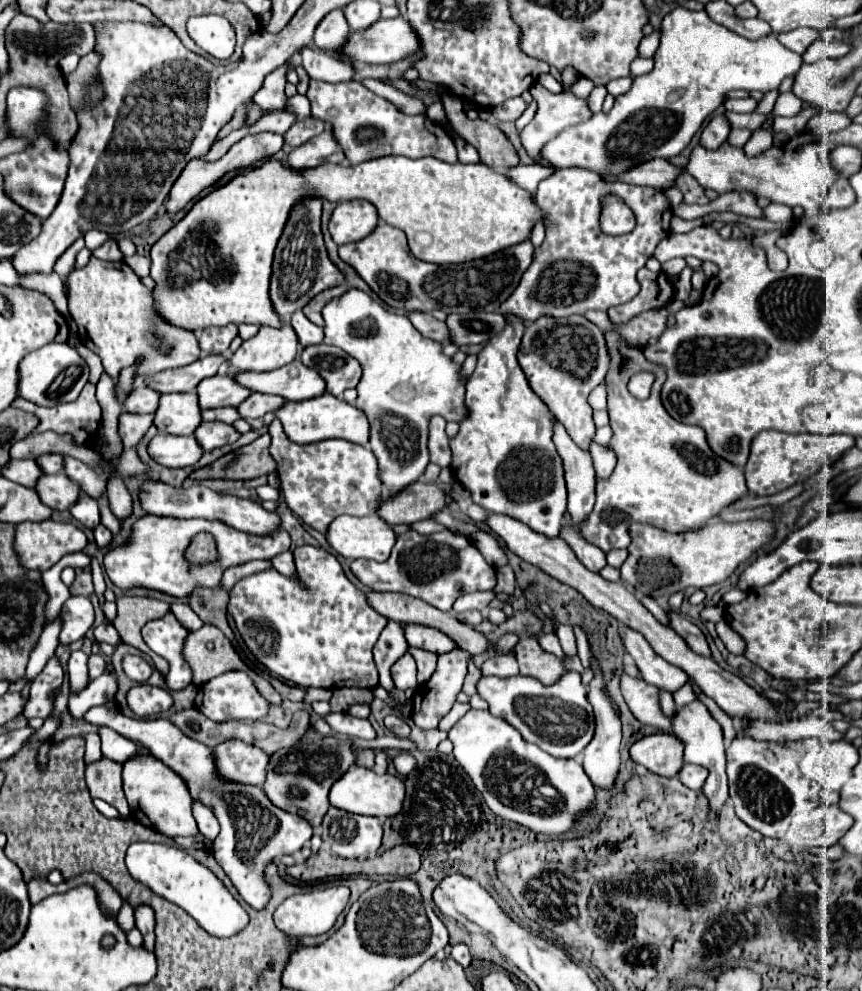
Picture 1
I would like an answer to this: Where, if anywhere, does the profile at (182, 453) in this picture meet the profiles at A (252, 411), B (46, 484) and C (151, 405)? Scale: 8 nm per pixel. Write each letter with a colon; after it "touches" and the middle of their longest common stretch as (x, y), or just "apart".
A: apart
B: apart
C: apart

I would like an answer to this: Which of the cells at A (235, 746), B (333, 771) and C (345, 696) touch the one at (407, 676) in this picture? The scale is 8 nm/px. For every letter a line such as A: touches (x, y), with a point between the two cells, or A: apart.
A: apart
B: apart
C: apart

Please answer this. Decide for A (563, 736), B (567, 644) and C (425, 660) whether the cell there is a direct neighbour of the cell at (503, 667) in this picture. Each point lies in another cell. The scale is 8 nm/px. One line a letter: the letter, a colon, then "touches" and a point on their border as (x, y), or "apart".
A: touches (500, 676)
B: apart
C: apart

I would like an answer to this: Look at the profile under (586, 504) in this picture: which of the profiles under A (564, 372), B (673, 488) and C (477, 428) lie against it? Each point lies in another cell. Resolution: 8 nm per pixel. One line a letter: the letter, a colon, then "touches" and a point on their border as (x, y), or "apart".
A: touches (571, 437)
B: touches (593, 505)
C: touches (562, 465)

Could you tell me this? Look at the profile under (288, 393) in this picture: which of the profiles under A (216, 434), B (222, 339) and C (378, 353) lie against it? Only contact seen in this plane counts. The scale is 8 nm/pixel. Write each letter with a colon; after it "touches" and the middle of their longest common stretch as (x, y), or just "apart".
A: apart
B: apart
C: apart

